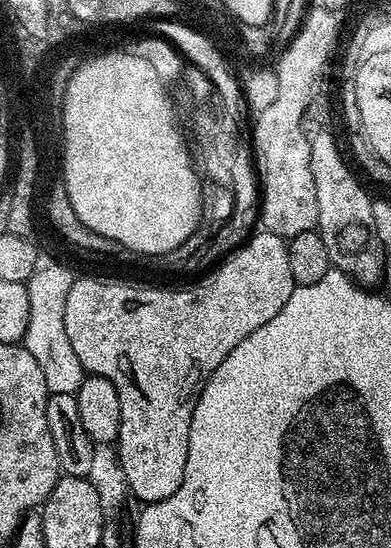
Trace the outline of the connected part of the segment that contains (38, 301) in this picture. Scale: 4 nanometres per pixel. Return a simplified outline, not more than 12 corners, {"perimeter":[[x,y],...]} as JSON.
{"perimeter":[[49,262],[26,283],[22,344],[51,394],[75,394],[86,377],[65,326],[75,279]]}

